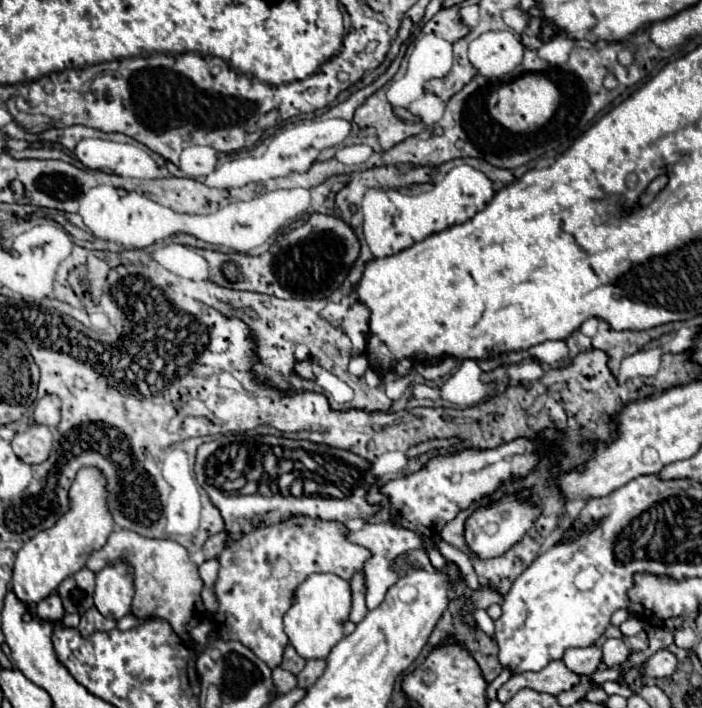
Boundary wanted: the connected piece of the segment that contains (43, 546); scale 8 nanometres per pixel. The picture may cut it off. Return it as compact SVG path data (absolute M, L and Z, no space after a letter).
M82 467L68 491L70 507L54 527L40 531L34 535L34 539L26 541L22 549L16 553L14 561L14 577L12 577L12 589L16 597L28 605L36 605L50 593L58 589L58 585L72 573L80 571L86 565L86 559L92 551L100 549L108 535L114 531L114 519L108 511L108 497L106 491L106 477L96 467Z

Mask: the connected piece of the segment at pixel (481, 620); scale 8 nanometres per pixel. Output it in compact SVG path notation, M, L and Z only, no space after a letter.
M476 609L476 611L474 611L474 619L476 619L476 625L478 625L490 639L494 639L494 621L490 619L490 615L488 615L484 609Z

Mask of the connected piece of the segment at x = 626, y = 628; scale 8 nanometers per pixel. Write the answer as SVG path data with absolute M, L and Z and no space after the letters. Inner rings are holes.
M628 619L628 621L624 621L624 623L620 625L620 631L622 631L624 639L628 641L628 637L634 637L636 633L642 631L642 625L640 625L640 621L636 621L636 619Z

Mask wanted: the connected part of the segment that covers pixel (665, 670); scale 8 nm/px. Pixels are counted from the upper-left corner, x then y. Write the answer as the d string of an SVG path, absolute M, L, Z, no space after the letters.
M668 649L656 651L644 665L644 673L650 677L670 677L678 667L676 655L672 655Z

